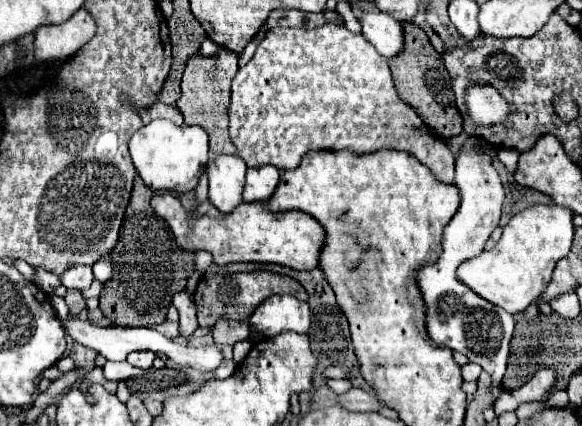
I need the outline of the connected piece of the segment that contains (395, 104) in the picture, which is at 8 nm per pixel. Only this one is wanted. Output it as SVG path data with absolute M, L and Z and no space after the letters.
M325 24L313 30L301 28L271 28L259 42L247 66L239 68L229 108L229 136L249 168L271 164L279 170L297 168L303 154L309 150L353 150L375 152L393 148L411 152L425 164L441 182L453 184L453 156L449 146L423 124L395 92L387 58L381 56L363 34L353 34L345 26Z

